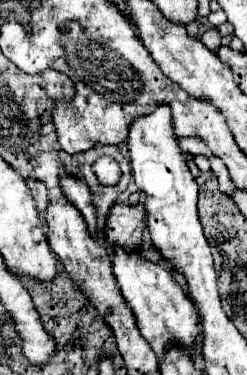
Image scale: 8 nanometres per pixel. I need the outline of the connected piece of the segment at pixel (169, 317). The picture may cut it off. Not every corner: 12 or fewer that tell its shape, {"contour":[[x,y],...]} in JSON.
{"contour":[[114,246],[112,272],[156,356],[194,356],[198,318],[164,266]]}

